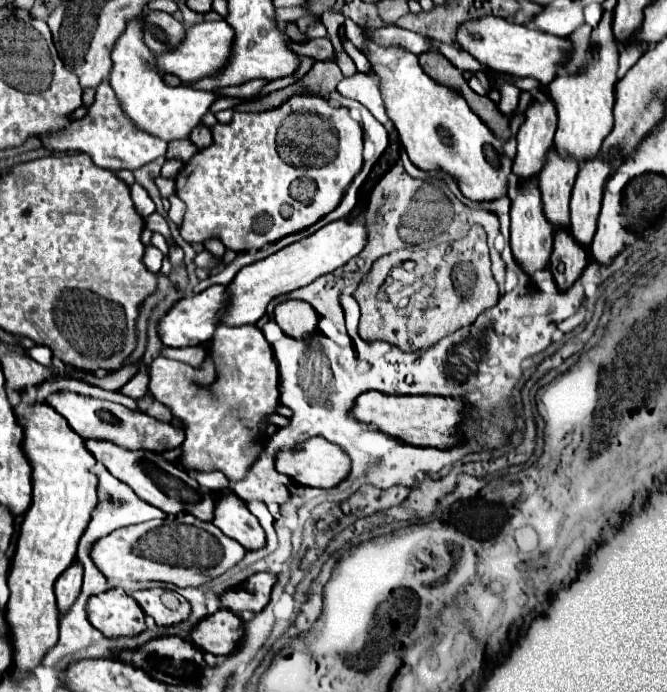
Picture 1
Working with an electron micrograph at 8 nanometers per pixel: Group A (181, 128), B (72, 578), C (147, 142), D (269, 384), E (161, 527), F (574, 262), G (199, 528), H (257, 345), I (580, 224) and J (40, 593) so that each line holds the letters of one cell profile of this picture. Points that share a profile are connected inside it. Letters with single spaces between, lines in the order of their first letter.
A
B
C
D H
E G
F
I
J

